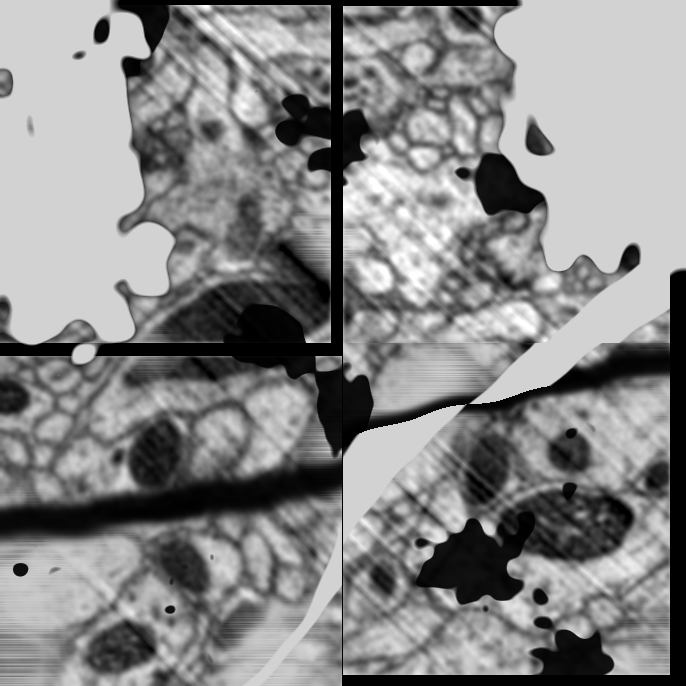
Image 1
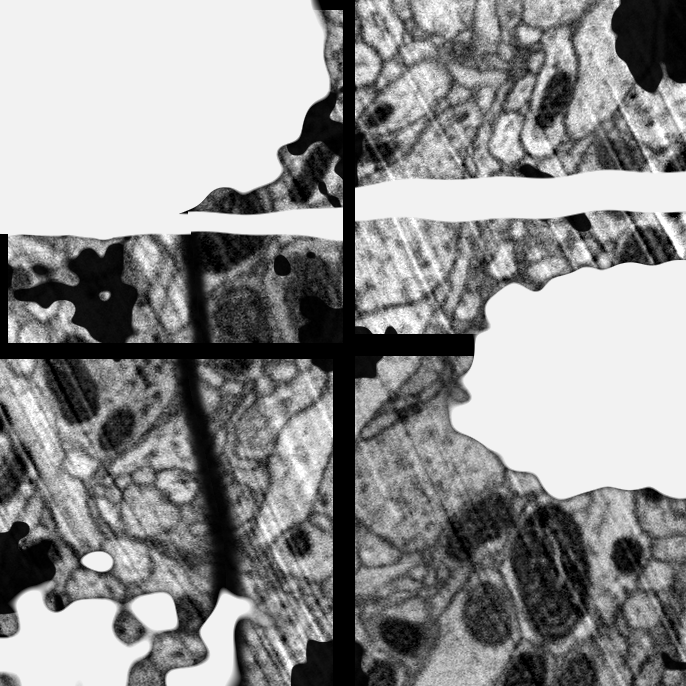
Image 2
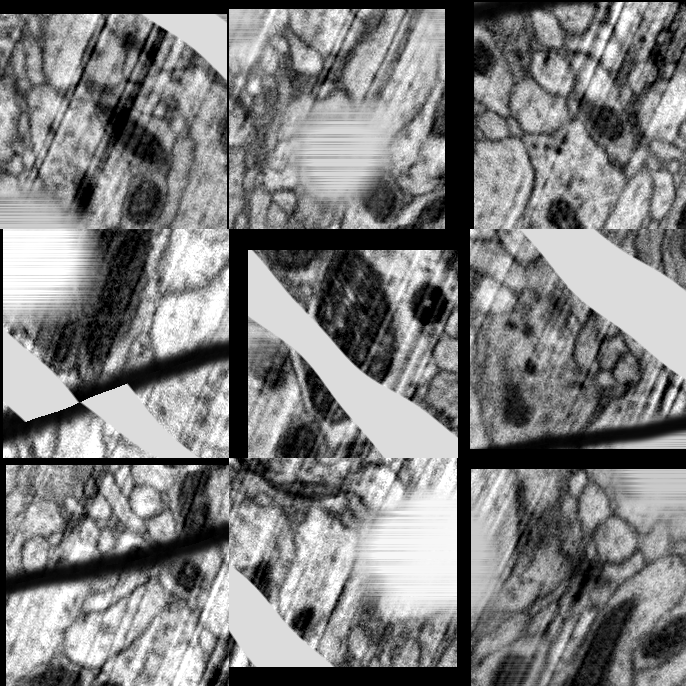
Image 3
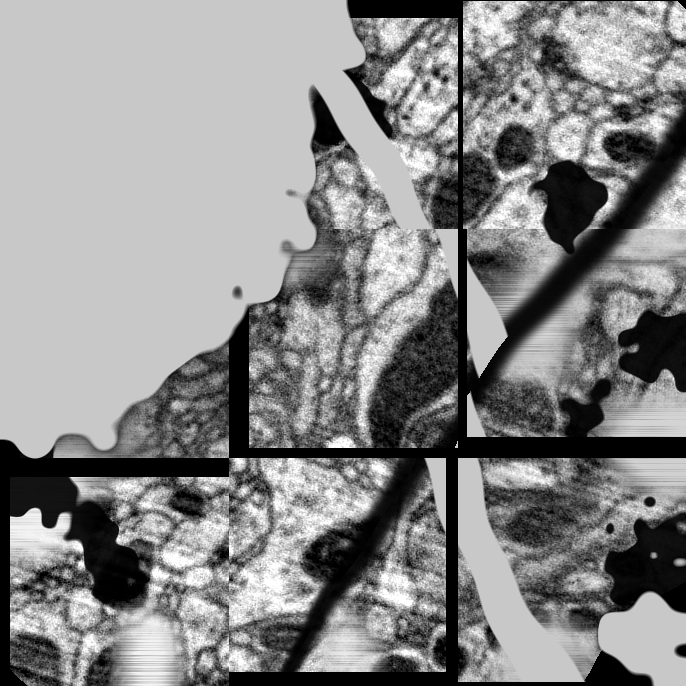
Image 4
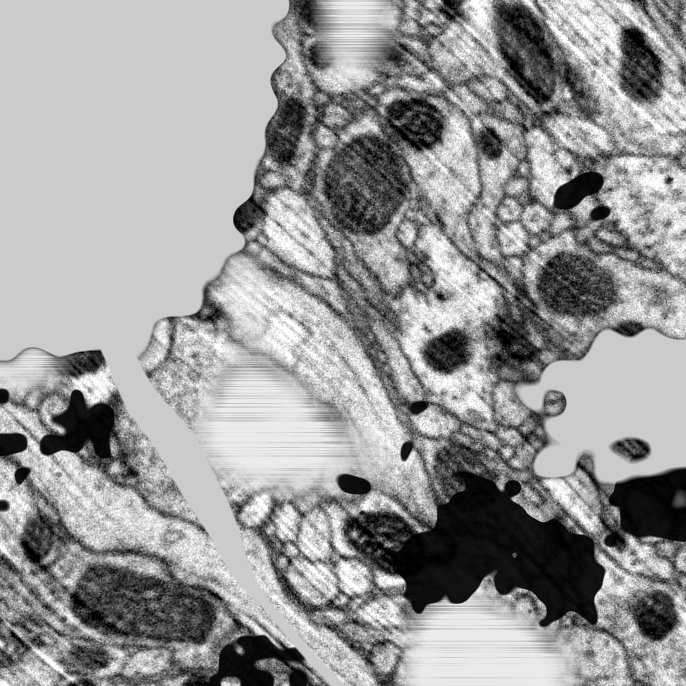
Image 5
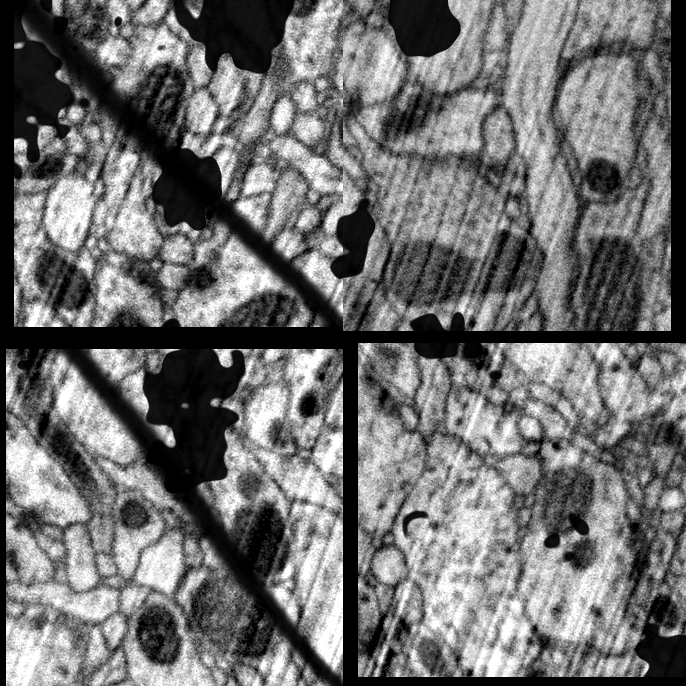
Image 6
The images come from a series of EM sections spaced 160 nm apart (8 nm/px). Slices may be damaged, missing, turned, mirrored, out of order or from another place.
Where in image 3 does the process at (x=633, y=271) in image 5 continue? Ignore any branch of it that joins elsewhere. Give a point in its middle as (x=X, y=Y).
(x=264, y=394)

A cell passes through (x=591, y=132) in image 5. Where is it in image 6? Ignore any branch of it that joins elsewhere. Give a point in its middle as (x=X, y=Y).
(x=431, y=402)

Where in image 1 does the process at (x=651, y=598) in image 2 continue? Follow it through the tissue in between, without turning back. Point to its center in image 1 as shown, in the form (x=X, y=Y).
(x=605, y=612)

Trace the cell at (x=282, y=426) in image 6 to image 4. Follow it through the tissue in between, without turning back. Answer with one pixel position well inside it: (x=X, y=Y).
(x=566, y=138)

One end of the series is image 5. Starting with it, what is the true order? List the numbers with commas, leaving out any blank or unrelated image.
5, 6, 4, 1, 3, 2

